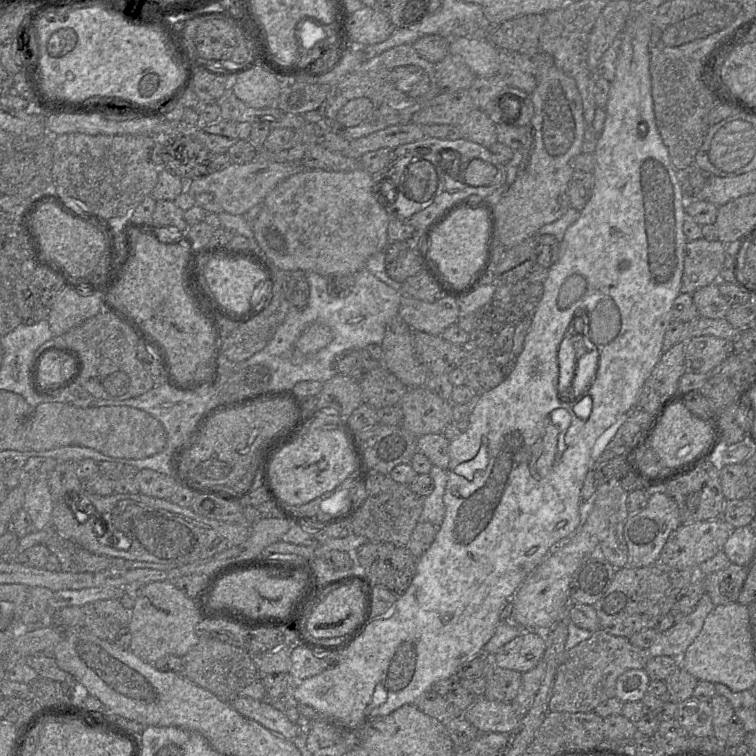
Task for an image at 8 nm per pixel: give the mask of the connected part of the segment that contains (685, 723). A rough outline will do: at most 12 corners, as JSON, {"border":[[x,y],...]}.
{"border":[[693,695],[675,719],[691,736],[712,738],[712,707]]}

